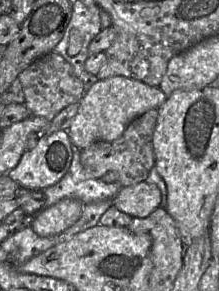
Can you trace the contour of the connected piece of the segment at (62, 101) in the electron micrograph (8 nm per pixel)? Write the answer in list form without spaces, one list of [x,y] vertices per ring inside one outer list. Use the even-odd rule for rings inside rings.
[[[55,51],[35,60],[18,78],[22,85],[25,106],[31,116],[44,117],[49,121],[67,106],[78,103],[84,94],[84,85],[75,75],[70,63]]]

